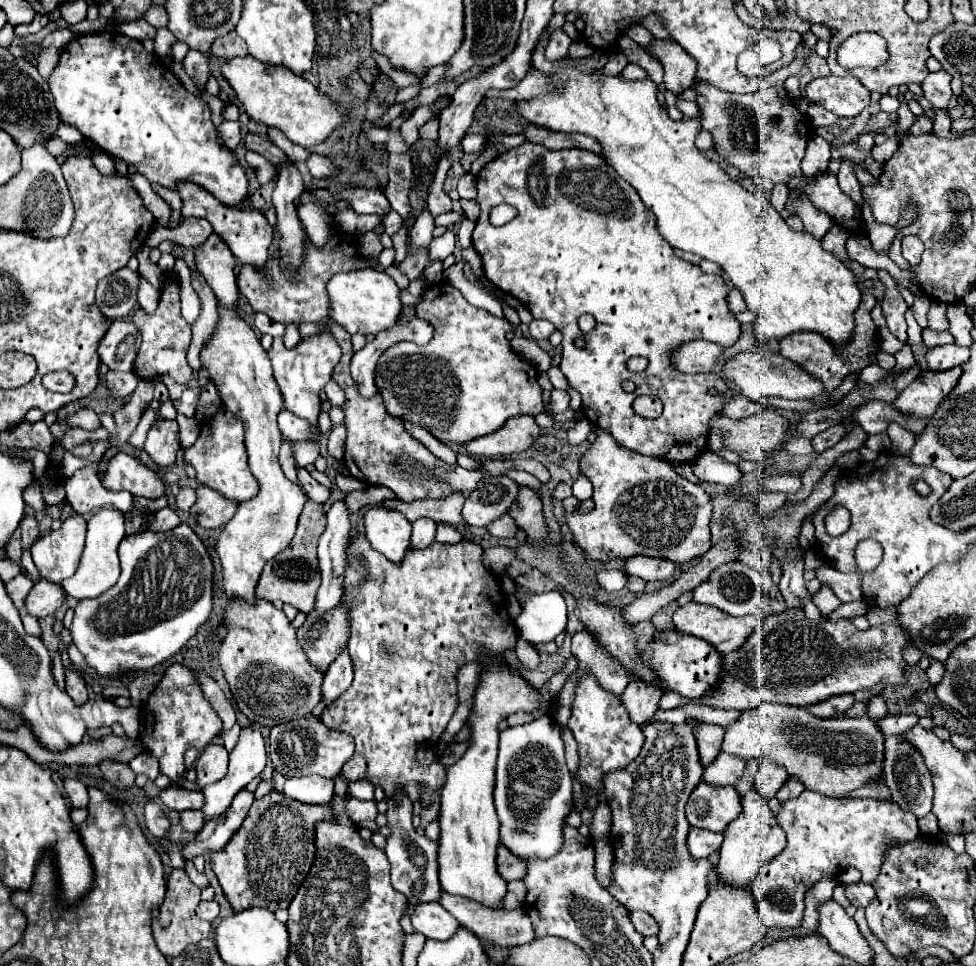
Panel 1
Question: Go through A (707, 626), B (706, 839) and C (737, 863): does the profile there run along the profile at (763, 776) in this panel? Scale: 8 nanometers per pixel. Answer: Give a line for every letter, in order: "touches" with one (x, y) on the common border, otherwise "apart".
A: apart
B: apart
C: touches (760, 793)

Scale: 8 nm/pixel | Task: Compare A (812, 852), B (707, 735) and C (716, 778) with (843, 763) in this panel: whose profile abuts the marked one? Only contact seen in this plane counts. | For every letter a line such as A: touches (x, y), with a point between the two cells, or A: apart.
A: touches (823, 794)
B: touches (722, 739)
C: touches (733, 755)

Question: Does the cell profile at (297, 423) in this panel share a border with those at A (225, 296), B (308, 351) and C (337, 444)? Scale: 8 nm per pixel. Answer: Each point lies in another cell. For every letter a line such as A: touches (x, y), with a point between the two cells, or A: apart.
A: touches (278, 425)
B: touches (299, 416)
C: apart

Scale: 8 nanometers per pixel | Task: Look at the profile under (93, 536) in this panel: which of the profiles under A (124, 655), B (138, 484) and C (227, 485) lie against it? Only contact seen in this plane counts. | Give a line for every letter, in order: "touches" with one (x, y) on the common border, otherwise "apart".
A: touches (118, 577)
B: apart
C: apart

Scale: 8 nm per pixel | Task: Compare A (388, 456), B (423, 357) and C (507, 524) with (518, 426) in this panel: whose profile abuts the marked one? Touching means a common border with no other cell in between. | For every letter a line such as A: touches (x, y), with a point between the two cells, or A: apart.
A: touches (493, 458)
B: touches (499, 428)
C: apart

